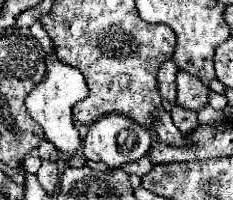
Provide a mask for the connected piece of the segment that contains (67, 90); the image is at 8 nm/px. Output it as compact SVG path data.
M51 54L47 58L47 72L43 76L43 80L33 88L33 92L27 96L25 100L25 108L29 112L29 116L43 128L45 132L45 140L51 142L61 154L65 156L71 156L79 150L79 132L77 128L73 126L73 114L71 114L71 108L83 100L87 96L87 84L85 84L85 78L83 74L77 70L77 68L71 68L63 62L57 60L55 54Z

